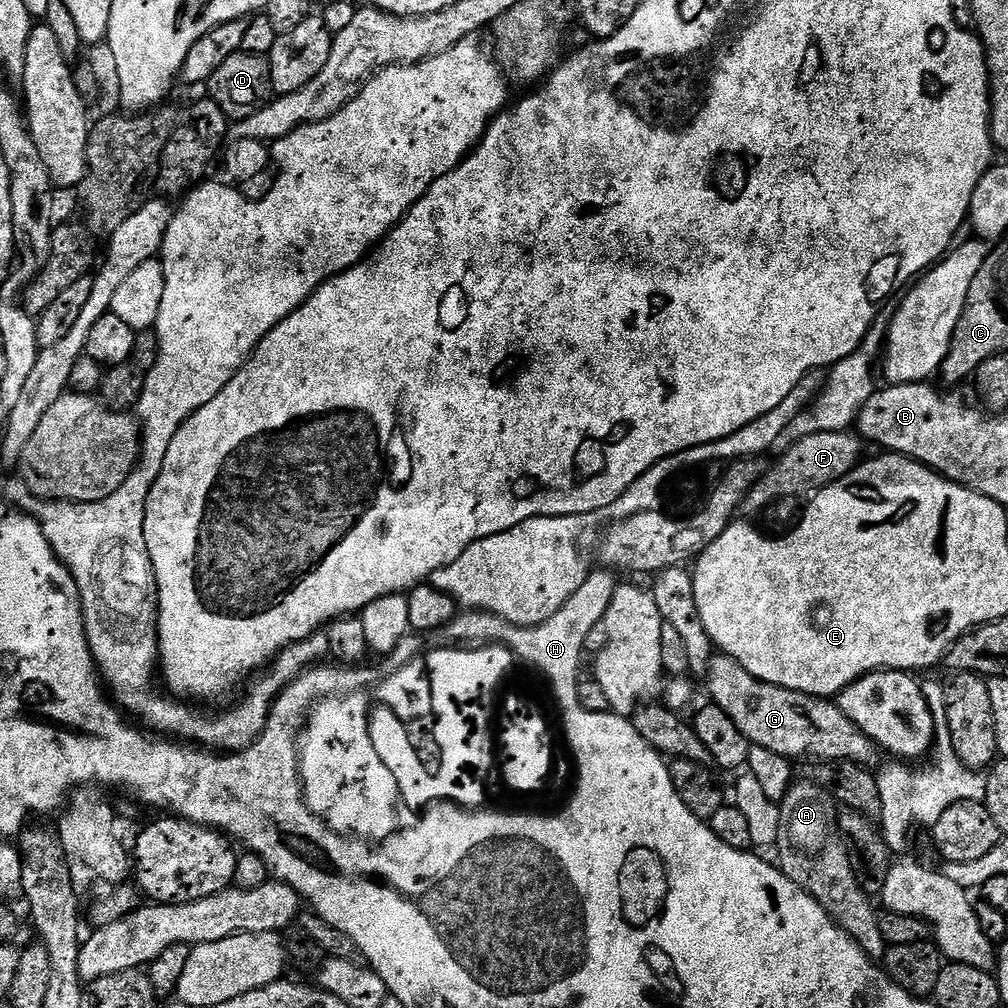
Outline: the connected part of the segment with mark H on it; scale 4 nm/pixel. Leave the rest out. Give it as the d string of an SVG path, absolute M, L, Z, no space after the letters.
M589 571L586 582L582 582L578 594L574 594L570 602L566 602L566 606L562 606L562 610L558 610L558 614L554 614L545 624L536 624L533 628L510 624L492 612L472 610L464 616L461 615L456 618L456 628L460 628L458 649L485 648L495 645L499 640L511 644L524 658L540 664L554 678L558 694L562 696L566 720L574 720L574 717L582 722L592 720L597 713L586 711L578 699L577 686L582 678L580 662L582 654L585 655L586 652L586 634L590 634L594 626L604 623L604 615L618 587L618 580L615 580L617 577L611 571L599 571Z

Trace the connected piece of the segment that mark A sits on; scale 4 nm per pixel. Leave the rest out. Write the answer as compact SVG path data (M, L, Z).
M815 782L809 784L793 783L785 798L779 804L781 826L774 845L775 851L780 851L778 867L792 884L797 884L803 892L808 892L824 907L826 914L841 928L854 943L862 949L873 962L883 961L886 945L882 932L878 930L878 908L863 890L860 889L852 863L850 862L850 848L840 830L841 817L836 816L838 805L836 800L825 788Z

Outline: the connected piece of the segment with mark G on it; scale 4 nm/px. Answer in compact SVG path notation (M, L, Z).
M723 654L713 655L706 683L712 695L711 703L730 714L730 722L742 730L749 745L757 744L766 750L774 750L774 754L782 754L792 762L809 756L812 760L832 760L867 767L876 760L878 749L875 742L858 730L858 726L854 726L831 699L807 696L756 680L754 674L750 674L737 660Z

